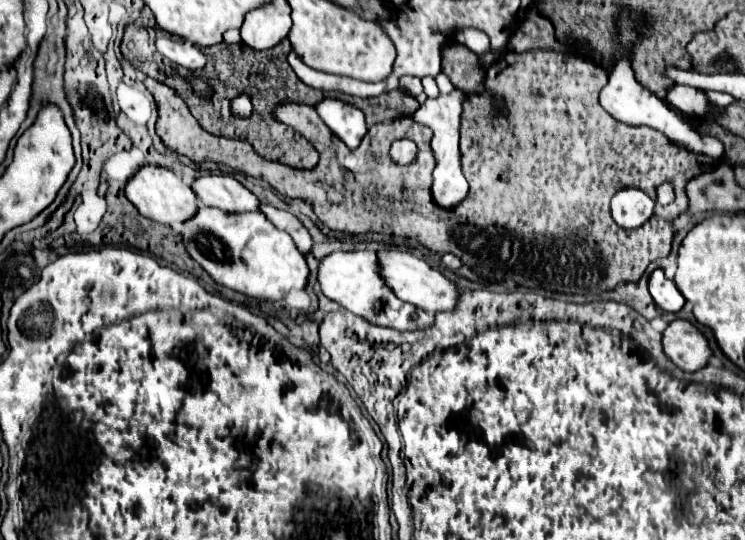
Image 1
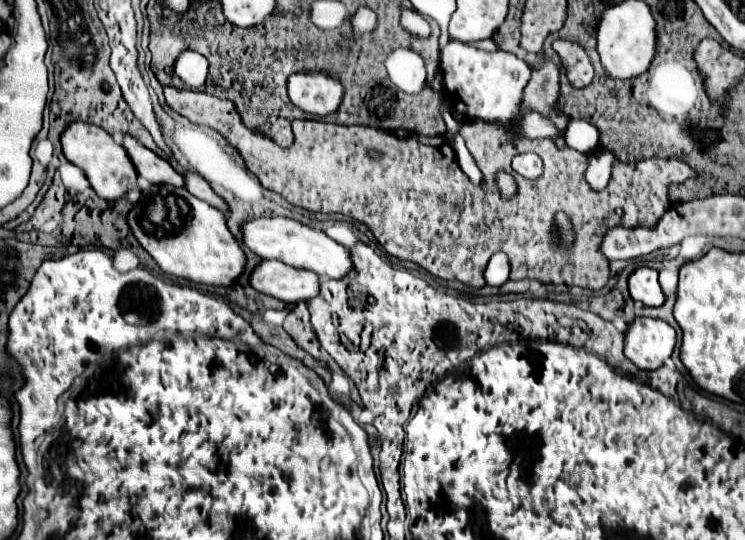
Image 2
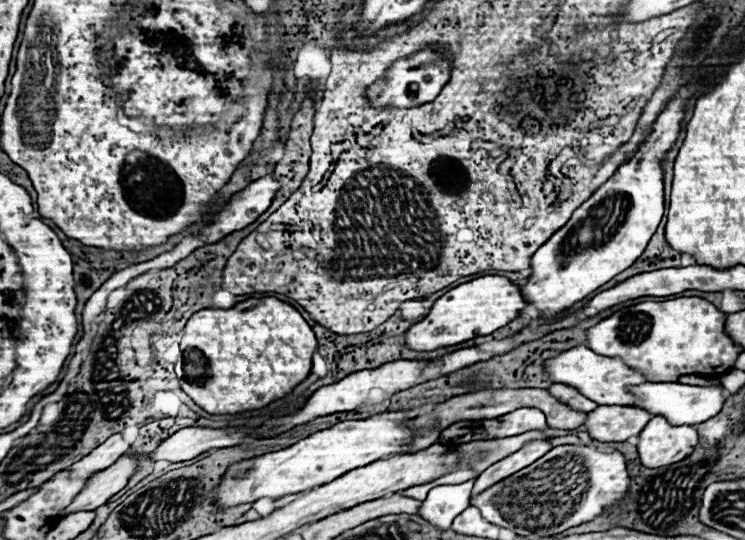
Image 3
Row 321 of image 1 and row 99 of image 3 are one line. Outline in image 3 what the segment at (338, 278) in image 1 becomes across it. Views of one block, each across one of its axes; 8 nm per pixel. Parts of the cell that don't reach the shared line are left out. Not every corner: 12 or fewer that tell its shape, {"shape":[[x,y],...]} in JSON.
{"shape":[[426,46],[368,86],[378,110],[432,102],[452,58]]}

